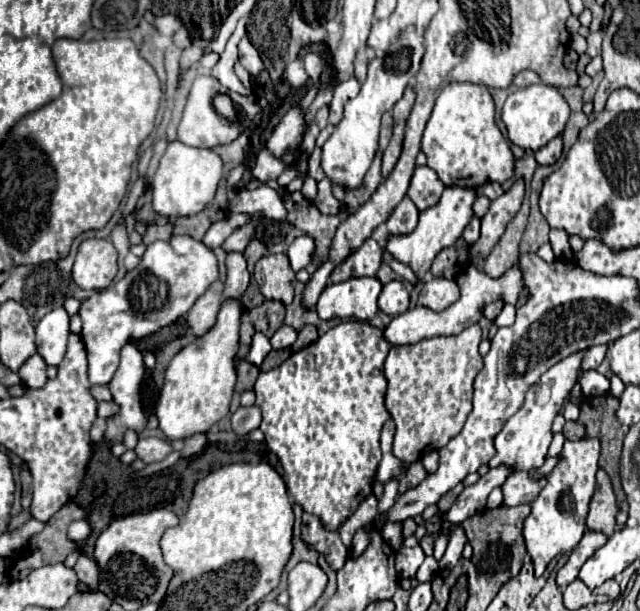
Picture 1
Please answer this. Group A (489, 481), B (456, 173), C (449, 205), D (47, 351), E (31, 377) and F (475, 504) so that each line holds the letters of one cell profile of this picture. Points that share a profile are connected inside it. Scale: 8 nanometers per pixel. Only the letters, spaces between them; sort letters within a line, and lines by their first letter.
A F
B
C
D
E

